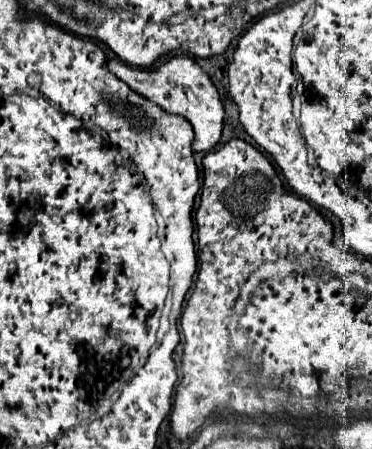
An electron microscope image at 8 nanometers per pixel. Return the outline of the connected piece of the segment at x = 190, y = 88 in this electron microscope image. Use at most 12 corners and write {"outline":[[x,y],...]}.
{"outline":[[175,56],[155,70],[115,58],[109,68],[195,130],[195,152],[223,132],[225,108],[209,76]]}

